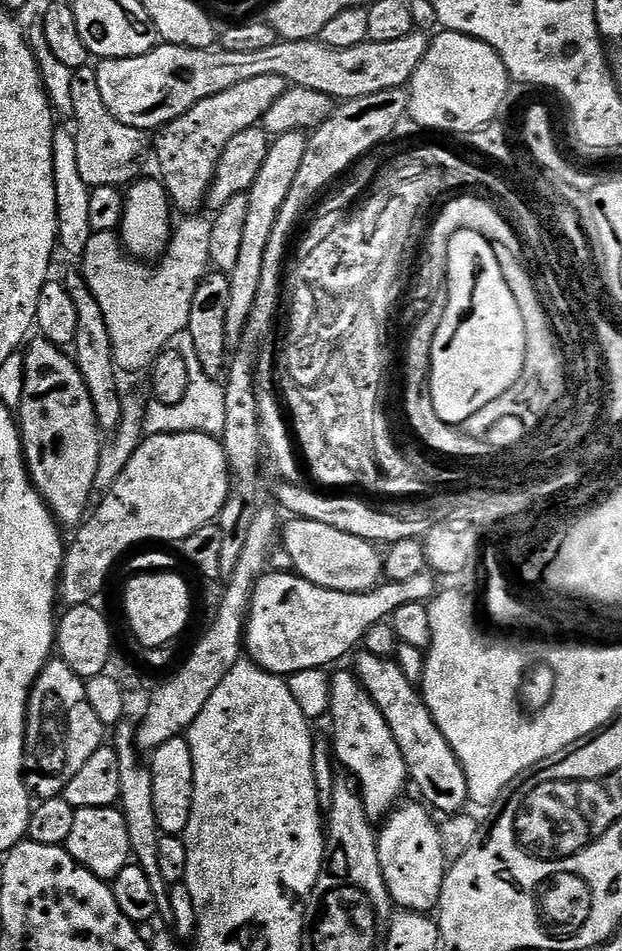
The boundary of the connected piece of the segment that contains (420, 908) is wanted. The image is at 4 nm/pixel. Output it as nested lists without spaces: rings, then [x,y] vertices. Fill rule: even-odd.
[[[401,803],[388,813],[382,824],[384,829],[381,827],[376,837],[378,862],[382,866],[382,878],[388,891],[389,901],[397,909],[406,912],[431,913],[437,907],[439,896],[442,894],[446,871],[446,860],[444,862],[446,845],[441,837],[441,825],[437,821],[432,821],[431,815],[433,816],[433,813],[423,803]]]

